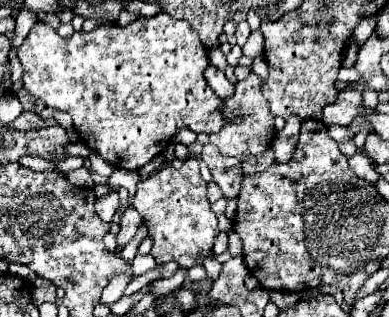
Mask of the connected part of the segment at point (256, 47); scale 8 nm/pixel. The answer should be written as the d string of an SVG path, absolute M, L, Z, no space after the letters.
M253 31L249 35L247 43L243 45L243 55L251 57L251 59L263 55L263 35L261 35L261 31Z

